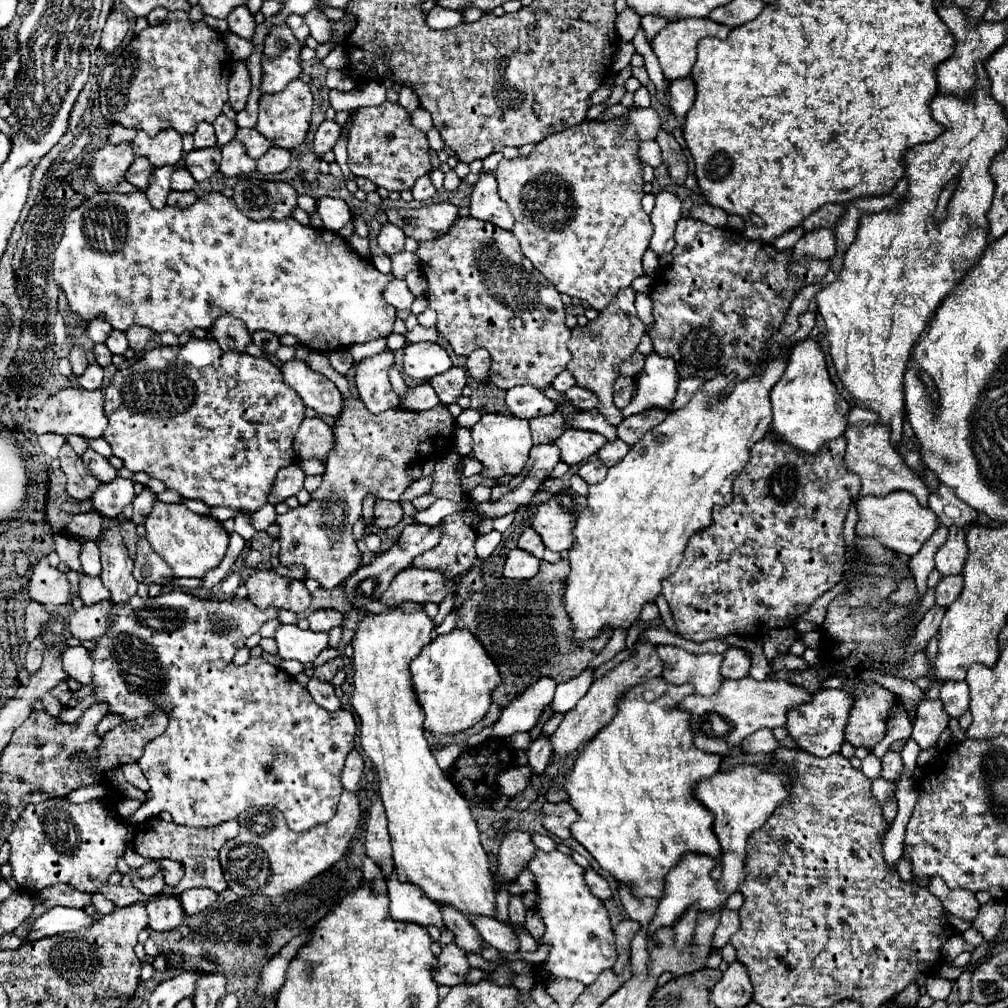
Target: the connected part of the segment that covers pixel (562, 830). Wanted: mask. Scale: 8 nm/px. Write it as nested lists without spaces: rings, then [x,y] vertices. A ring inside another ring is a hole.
[[[545,802],[541,808],[541,824],[557,838],[567,840],[571,836],[569,826],[571,822],[577,820],[577,812],[571,808],[571,804],[567,802],[559,802],[559,804],[551,804]]]

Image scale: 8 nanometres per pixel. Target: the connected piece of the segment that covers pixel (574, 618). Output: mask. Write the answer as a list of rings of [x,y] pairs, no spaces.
[[[771,358],[763,376],[753,376],[735,384],[733,392],[723,400],[719,400],[719,392],[731,382],[731,376],[719,372],[693,394],[687,406],[671,412],[657,428],[633,444],[629,454],[609,468],[603,482],[589,486],[587,508],[573,528],[575,544],[569,550],[571,572],[565,578],[563,594],[563,606],[571,618],[575,644],[599,636],[605,628],[627,630],[639,620],[643,604],[655,602],[661,594],[661,582],[677,570],[689,538],[711,524],[713,506],[731,502],[733,480],[745,468],[751,446],[765,436],[771,424],[769,392],[785,372],[785,366],[787,362],[783,358]]]

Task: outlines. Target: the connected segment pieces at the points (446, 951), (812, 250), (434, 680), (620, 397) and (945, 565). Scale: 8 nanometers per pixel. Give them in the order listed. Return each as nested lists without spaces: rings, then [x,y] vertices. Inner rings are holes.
[[[447,944],[441,950],[439,964],[441,964],[441,968],[435,974],[435,980],[437,980],[437,984],[445,984],[445,986],[463,984],[471,970],[465,952],[459,950],[455,944]]]
[[[817,228],[807,232],[793,248],[795,260],[799,260],[801,256],[827,260],[833,254],[835,254],[835,232],[829,228]]]
[[[453,630],[437,636],[411,662],[411,682],[415,698],[423,708],[423,728],[431,734],[453,736],[483,720],[491,706],[491,692],[497,688],[501,676],[485,648],[469,630]]]
[[[617,376],[615,384],[613,384],[613,402],[617,408],[625,408],[631,402],[631,396],[635,392],[635,382],[633,378],[625,378],[625,376]]]
[[[949,528],[947,542],[939,548],[935,554],[935,570],[939,570],[943,576],[961,574],[967,560],[967,544],[965,534],[961,528]]]

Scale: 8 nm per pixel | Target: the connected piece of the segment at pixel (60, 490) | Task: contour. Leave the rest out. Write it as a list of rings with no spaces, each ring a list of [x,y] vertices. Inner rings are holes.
[[[53,470],[51,472],[51,480],[49,480],[49,494],[47,494],[47,504],[45,504],[45,512],[49,518],[51,528],[65,528],[67,518],[71,518],[73,514],[79,512],[87,512],[93,510],[91,502],[79,502],[71,496],[67,496],[65,490],[65,476],[61,470]]]

